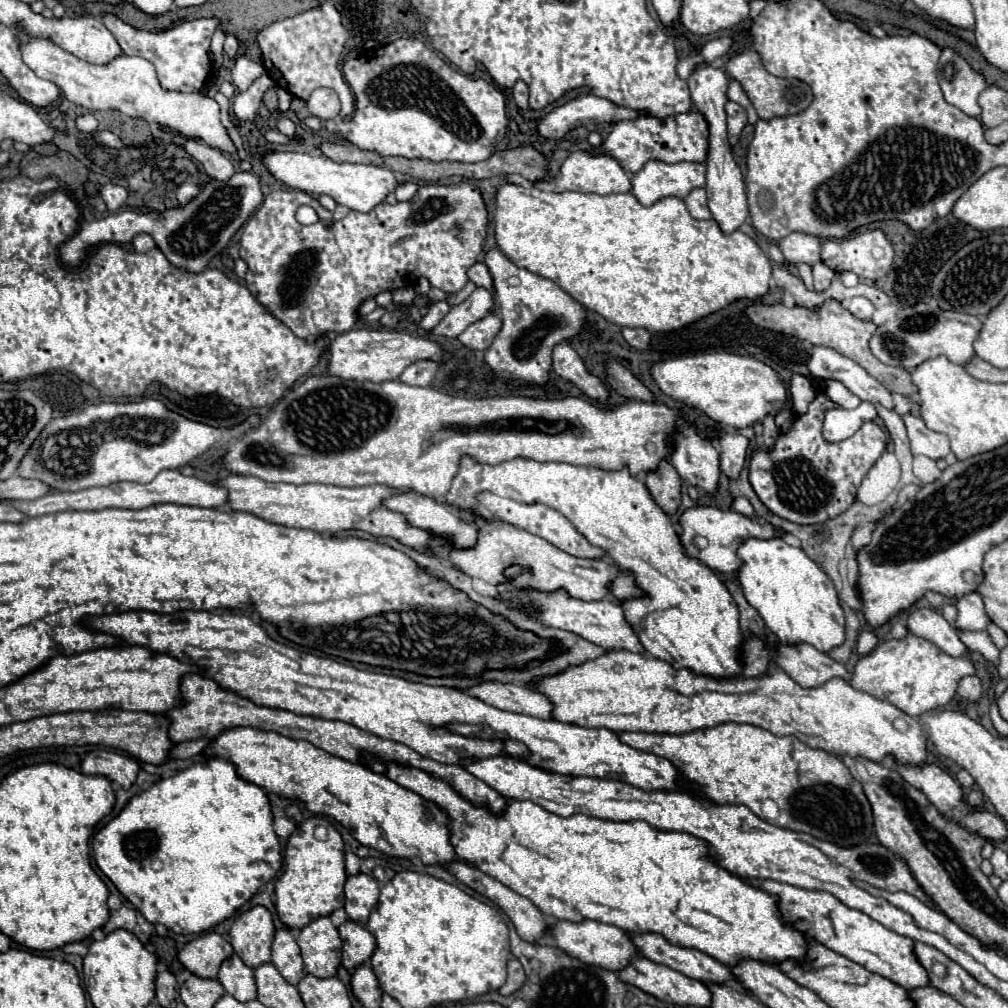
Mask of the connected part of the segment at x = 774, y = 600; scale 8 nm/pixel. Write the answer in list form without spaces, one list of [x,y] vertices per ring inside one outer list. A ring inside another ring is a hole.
[[[749,538],[739,546],[737,556],[743,562],[737,578],[747,602],[781,642],[809,642],[817,650],[829,652],[845,640],[845,616],[835,586],[801,548],[789,546],[781,538]]]

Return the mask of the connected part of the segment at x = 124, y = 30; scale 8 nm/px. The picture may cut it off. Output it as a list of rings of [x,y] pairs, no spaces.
[[[103,14],[103,24],[113,32],[124,55],[141,56],[149,60],[157,68],[157,78],[165,90],[181,90],[181,92],[197,92],[206,87],[212,74],[209,60],[209,42],[213,32],[219,28],[219,18],[199,18],[191,22],[181,22],[175,28],[167,28],[161,32],[145,32],[127,22],[123,22],[115,14]]]

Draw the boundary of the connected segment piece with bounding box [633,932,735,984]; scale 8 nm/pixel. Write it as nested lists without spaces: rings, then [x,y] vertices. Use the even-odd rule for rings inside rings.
[[[637,934],[633,936],[633,942],[641,946],[641,956],[649,958],[655,964],[669,966],[689,978],[701,980],[705,984],[723,984],[729,980],[735,980],[733,972],[729,966],[717,962],[715,958],[693,950],[693,948],[683,948],[667,942],[661,938],[661,934]]]

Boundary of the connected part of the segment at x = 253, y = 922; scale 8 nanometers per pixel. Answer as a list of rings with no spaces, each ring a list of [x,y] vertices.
[[[253,906],[251,910],[243,912],[233,922],[229,934],[231,946],[249,968],[257,968],[265,962],[271,962],[275,926],[271,912],[265,906]]]

